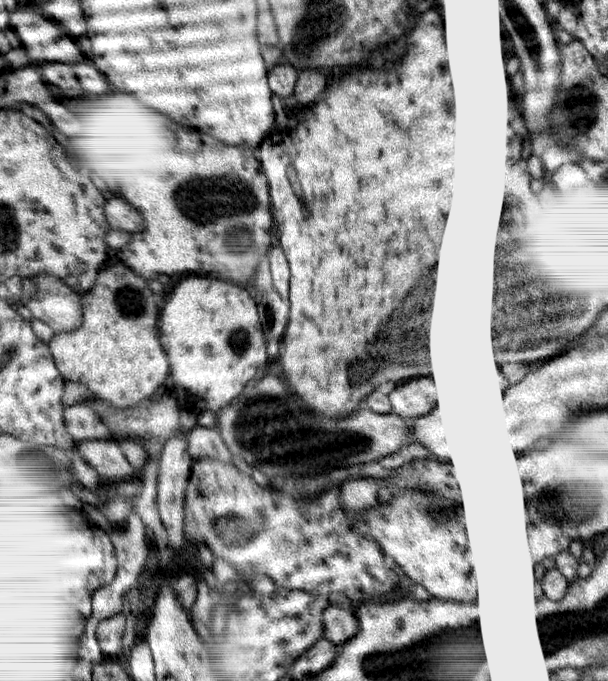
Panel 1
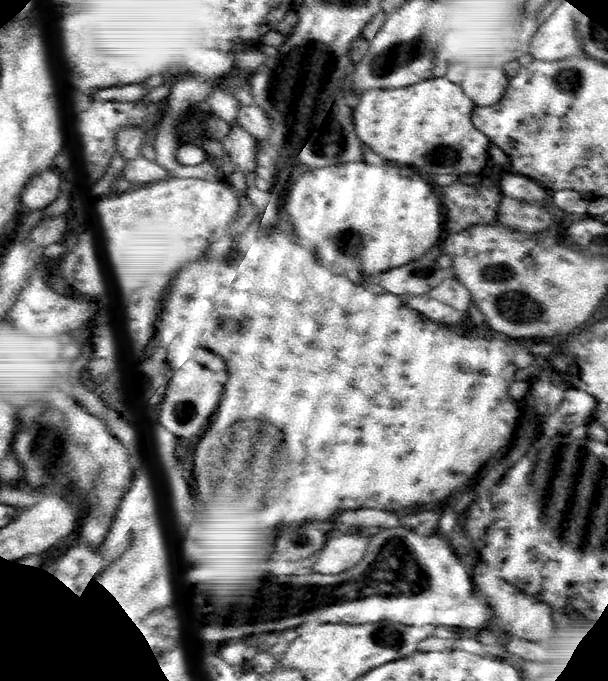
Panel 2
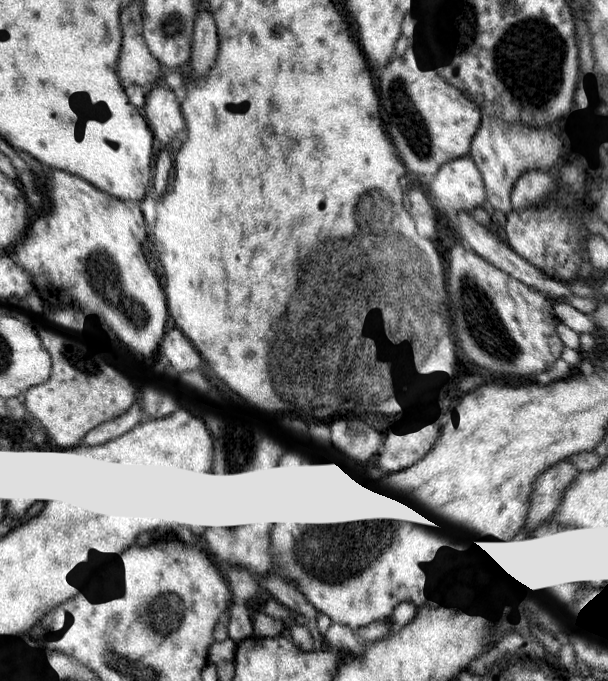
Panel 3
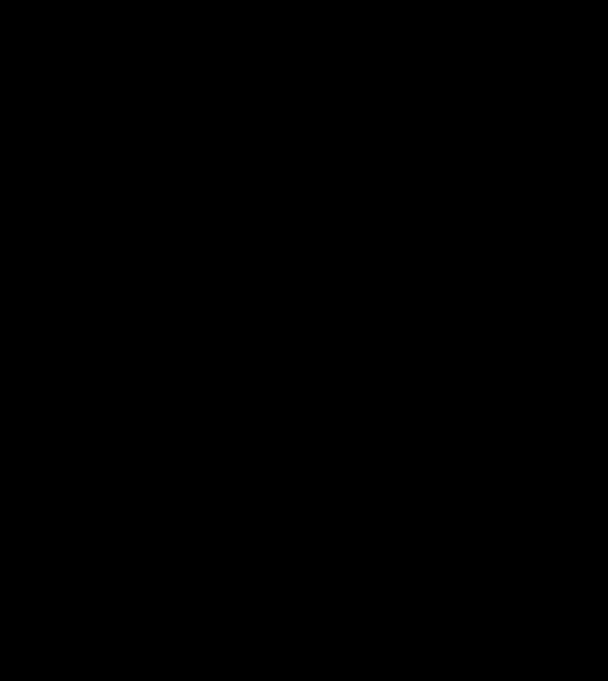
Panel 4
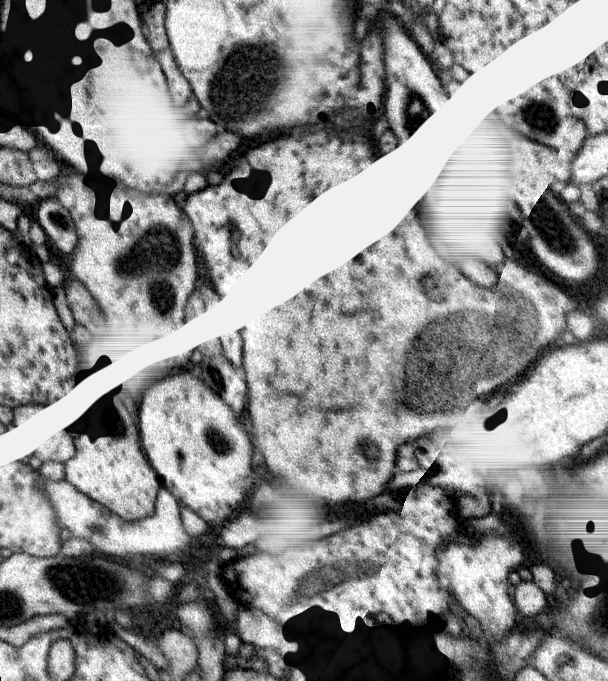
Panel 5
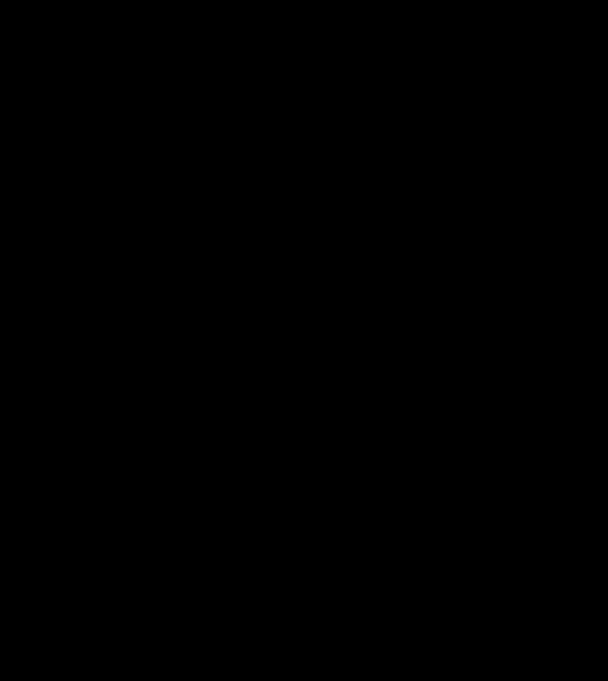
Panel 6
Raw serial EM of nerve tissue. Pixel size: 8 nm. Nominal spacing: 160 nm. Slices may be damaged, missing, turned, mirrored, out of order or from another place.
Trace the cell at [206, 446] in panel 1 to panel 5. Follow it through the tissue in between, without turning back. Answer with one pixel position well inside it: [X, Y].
[88, 520]

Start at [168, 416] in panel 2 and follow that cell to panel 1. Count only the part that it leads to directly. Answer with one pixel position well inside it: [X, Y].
[416, 398]

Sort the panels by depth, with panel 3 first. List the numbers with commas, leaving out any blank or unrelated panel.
3, 1, 5, 2

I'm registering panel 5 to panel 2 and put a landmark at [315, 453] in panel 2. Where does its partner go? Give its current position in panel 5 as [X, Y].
[409, 325]

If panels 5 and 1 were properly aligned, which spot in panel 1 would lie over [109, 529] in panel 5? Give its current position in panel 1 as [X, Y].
[96, 414]

